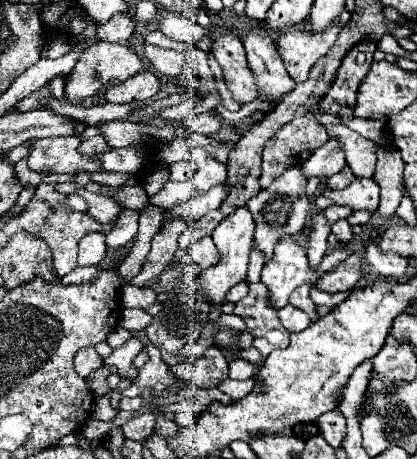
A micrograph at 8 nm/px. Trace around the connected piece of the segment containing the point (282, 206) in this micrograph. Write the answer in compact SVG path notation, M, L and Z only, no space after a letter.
M301 166L291 168L289 172L283 172L279 178L273 180L273 184L269 184L267 188L263 188L257 196L253 196L247 206L251 208L251 214L255 216L255 244L259 246L259 250L267 256L271 256L273 246L277 244L279 236L285 234L299 234L303 232L305 224L307 224L307 212L309 212L309 198L305 192L305 182L307 178L301 174Z

